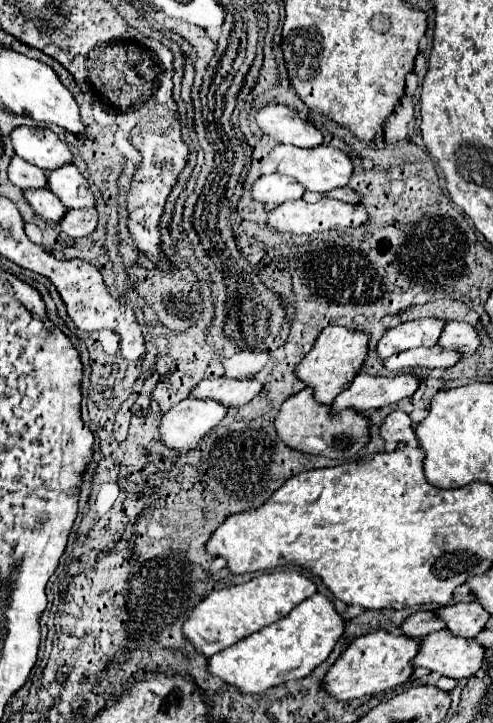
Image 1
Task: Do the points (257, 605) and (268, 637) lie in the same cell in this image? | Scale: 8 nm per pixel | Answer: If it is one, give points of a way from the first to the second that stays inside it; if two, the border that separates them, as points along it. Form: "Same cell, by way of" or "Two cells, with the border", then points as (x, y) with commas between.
Two cells, with the border (240, 640), (244, 640), (247, 636), (269, 627), (269, 624), (277, 623), (279, 620), (284, 619), (285, 616), (288, 616), (289, 612)

